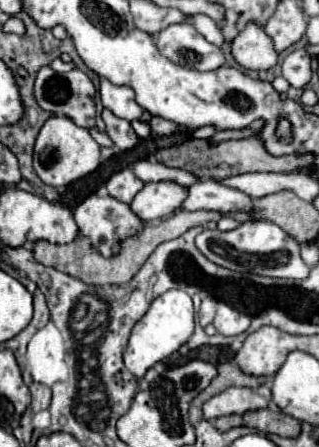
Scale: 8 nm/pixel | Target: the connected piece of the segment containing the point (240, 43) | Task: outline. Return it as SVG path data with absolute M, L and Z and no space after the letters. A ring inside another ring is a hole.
M253 22L231 42L231 56L247 70L269 70L277 64L277 54L265 30Z

